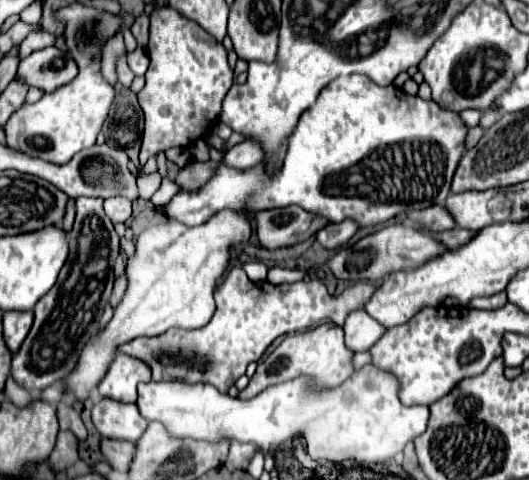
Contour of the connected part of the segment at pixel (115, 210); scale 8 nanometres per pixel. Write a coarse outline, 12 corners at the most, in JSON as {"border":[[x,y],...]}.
{"border":[[116,196],[104,200],[112,222],[126,222],[132,214],[130,200]]}

